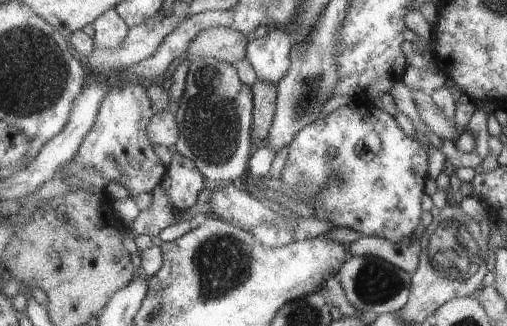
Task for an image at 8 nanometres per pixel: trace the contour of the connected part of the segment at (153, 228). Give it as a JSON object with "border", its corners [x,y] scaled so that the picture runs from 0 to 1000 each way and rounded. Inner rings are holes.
{"border":[[[325,586],[306,589],[304,617],[302,632],[278,647],[276,663],[262,681],[258,706],[266,721],[310,727],[323,699],[355,681],[359,650],[343,632],[339,607]]]}

